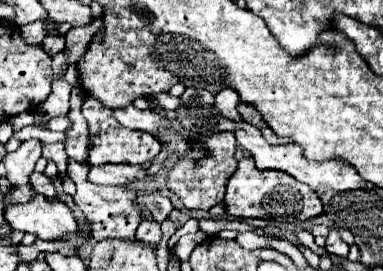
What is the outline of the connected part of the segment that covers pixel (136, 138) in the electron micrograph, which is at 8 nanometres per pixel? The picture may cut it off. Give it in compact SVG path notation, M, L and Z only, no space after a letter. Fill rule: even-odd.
M85 98L83 116L89 124L89 134L91 134L91 150L89 150L89 164L91 166L99 166L99 164L145 164L145 162L151 162L161 152L161 142L155 136L151 136L149 132L129 130L129 128L121 126L117 122L115 114L93 98Z

